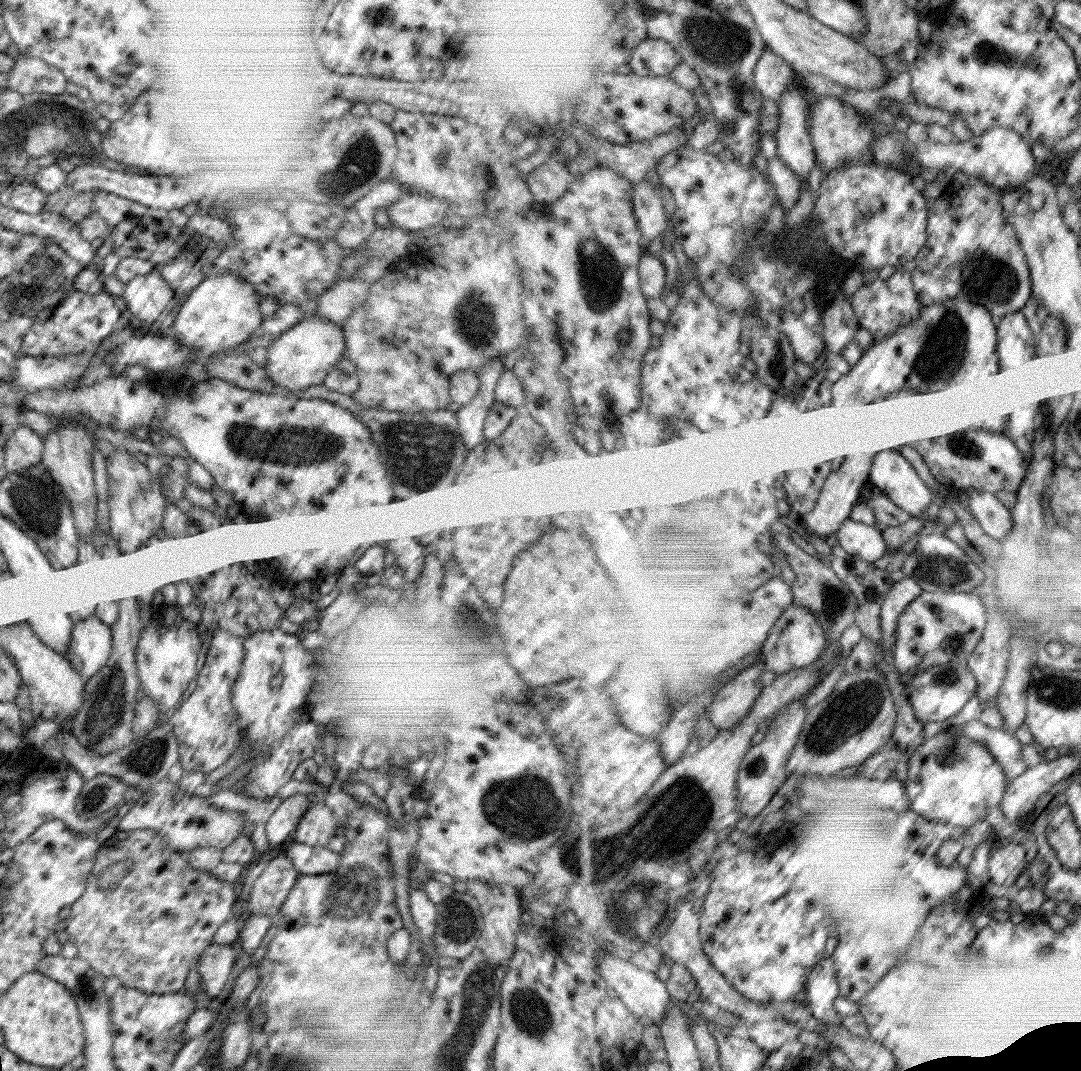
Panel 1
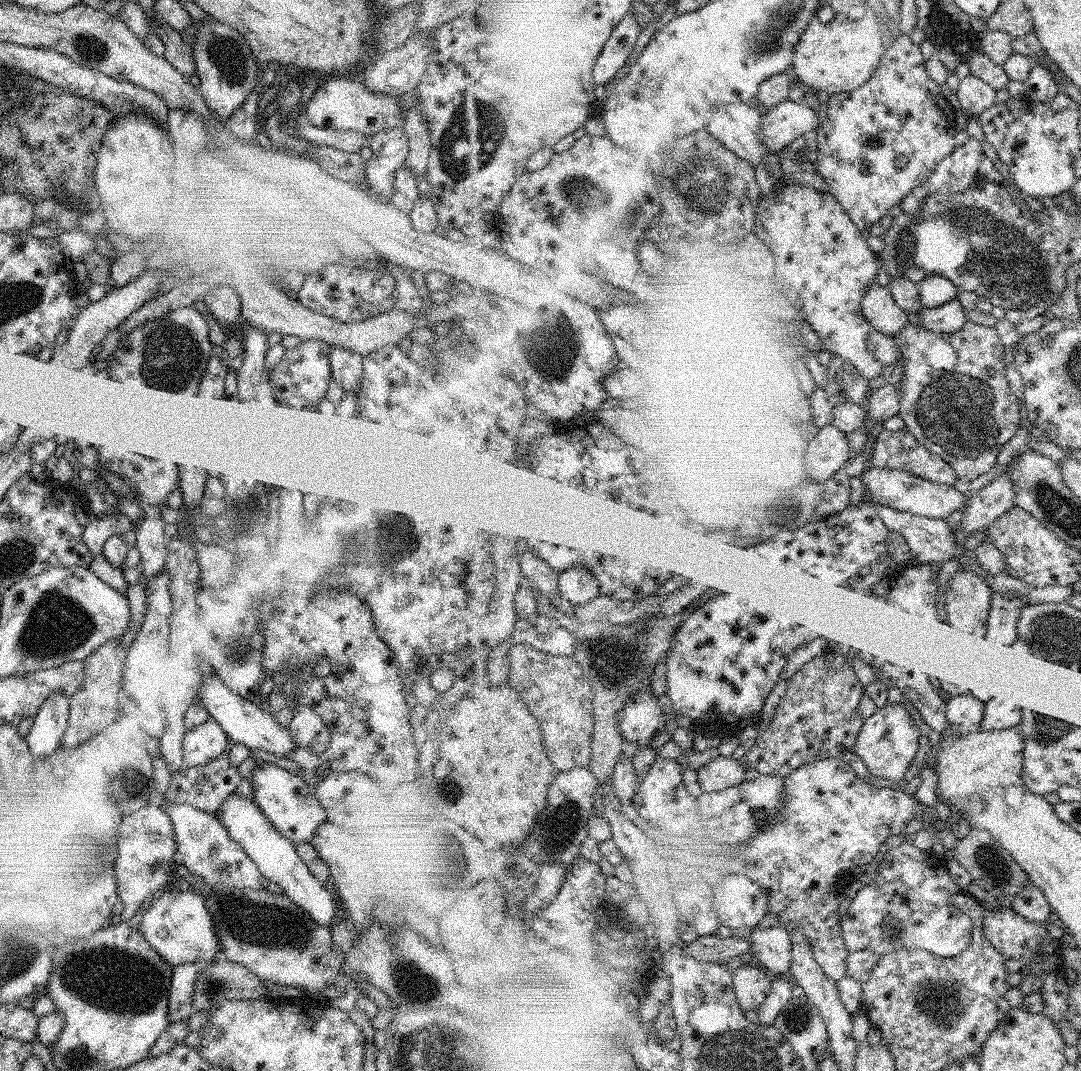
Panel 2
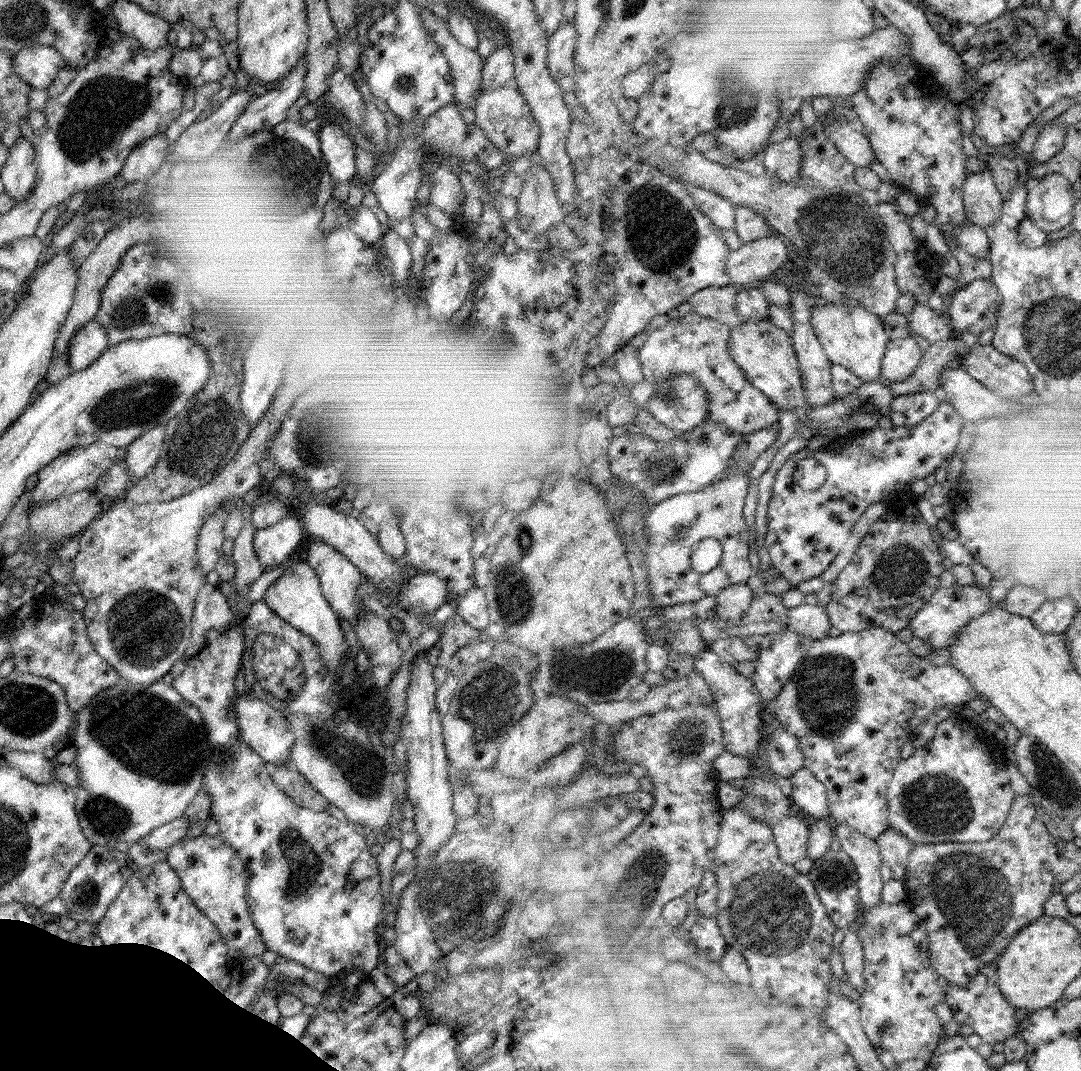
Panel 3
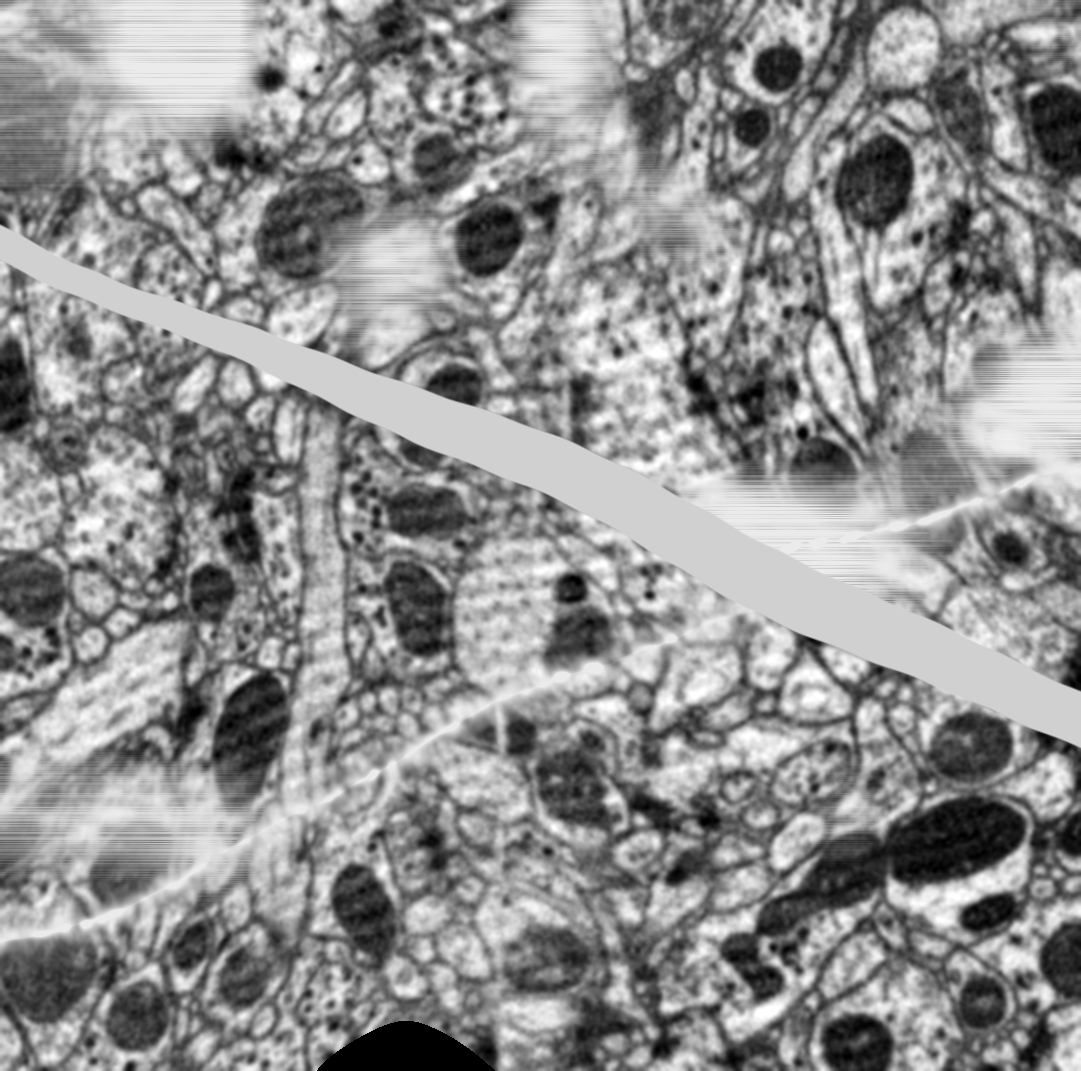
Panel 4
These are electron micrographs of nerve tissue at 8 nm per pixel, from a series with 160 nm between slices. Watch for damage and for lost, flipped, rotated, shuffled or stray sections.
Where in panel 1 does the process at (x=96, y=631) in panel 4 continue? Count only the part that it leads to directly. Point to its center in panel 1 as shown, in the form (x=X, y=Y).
(x=47, y=620)

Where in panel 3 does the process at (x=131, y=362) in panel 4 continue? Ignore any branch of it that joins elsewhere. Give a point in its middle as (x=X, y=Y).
(x=1001, y=373)

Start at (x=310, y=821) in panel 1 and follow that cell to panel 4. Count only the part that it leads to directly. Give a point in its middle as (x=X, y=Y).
(x=234, y=904)

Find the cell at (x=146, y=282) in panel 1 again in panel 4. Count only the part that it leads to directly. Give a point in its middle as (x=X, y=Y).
(x=233, y=383)

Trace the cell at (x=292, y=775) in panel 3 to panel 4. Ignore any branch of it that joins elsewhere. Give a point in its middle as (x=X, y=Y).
(x=743, y=886)

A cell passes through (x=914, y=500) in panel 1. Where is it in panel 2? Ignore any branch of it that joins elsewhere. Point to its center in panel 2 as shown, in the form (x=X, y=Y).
(x=145, y=657)

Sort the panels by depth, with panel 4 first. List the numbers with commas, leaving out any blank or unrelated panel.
4, 3, 2, 1

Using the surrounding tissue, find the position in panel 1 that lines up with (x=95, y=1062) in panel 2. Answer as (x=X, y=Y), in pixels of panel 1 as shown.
(x=994, y=816)

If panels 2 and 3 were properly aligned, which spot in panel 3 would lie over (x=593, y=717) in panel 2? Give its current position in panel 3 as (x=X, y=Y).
(x=671, y=546)

